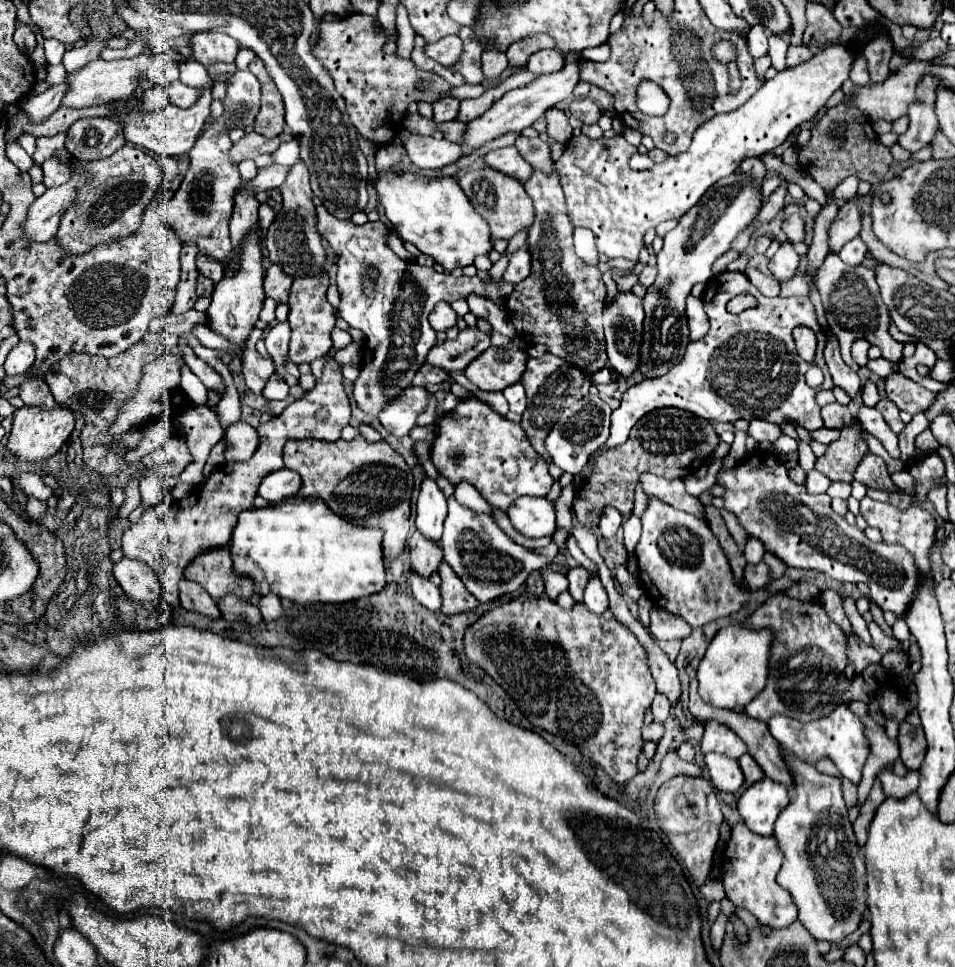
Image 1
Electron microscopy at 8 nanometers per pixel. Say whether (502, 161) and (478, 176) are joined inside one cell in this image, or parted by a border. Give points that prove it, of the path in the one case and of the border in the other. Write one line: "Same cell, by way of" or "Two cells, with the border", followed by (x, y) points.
Two cells, with the border (480, 163), (485, 167), (493, 168), (499, 173), (521, 181), (523, 185)

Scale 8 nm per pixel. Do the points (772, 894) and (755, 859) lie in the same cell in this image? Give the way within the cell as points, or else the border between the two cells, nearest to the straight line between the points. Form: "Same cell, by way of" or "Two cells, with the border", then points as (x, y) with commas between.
Same cell, by way of (752, 879)

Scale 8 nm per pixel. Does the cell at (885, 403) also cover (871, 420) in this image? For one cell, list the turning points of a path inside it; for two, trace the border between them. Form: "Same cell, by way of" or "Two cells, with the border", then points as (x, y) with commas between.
Two cells, with the border (875, 407), (878, 412), (882, 413), (882, 416), (884, 417), (886, 424), (888, 424), (888, 426), (898, 435)

